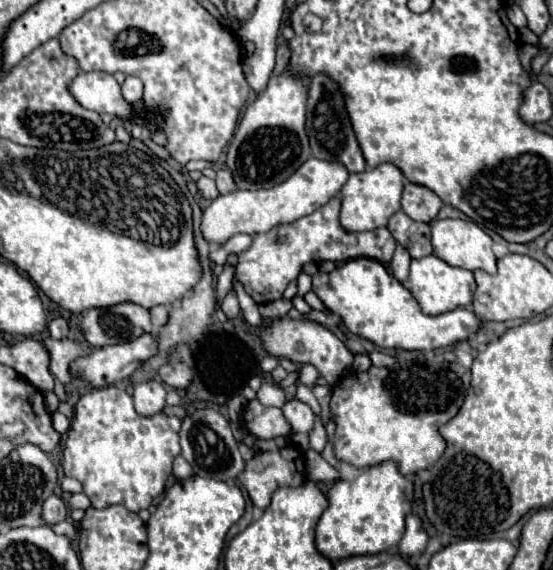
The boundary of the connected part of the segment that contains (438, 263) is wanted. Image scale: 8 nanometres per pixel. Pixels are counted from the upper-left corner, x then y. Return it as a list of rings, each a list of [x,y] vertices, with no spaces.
[[[425,256],[419,260],[411,260],[411,274],[407,280],[407,288],[417,300],[423,314],[443,314],[455,308],[469,308],[473,290],[475,290],[475,278],[473,272],[449,266],[437,256]]]

